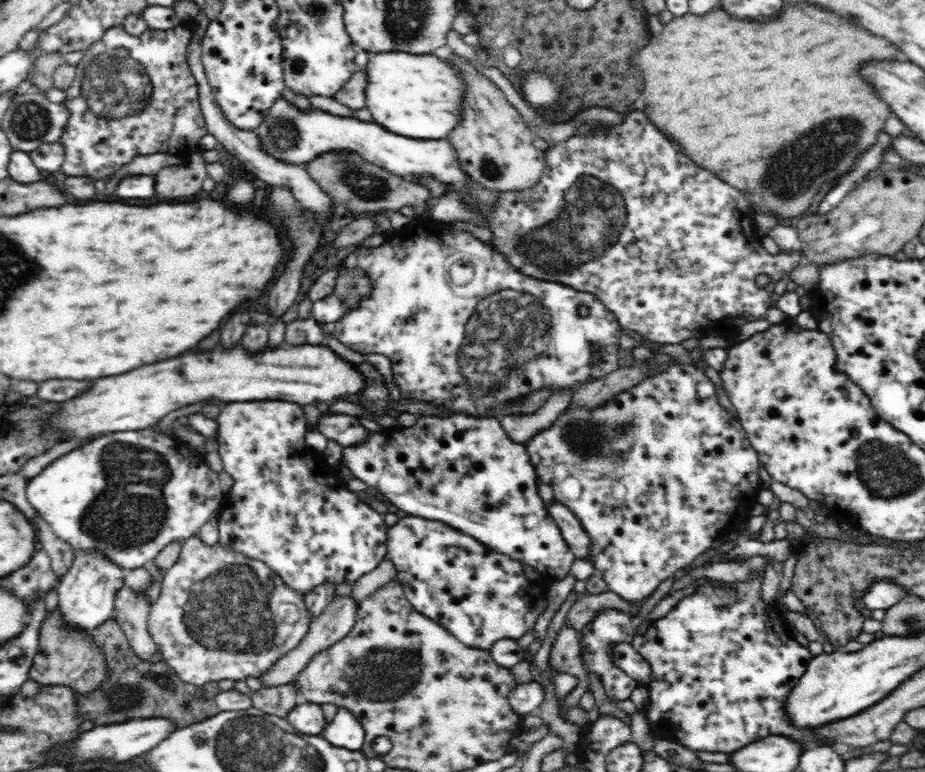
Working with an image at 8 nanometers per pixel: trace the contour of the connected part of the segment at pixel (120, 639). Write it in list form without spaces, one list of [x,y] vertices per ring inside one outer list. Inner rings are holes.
[[[115,617],[109,618],[104,621],[104,624],[94,628],[90,632],[90,636],[92,636],[94,647],[100,648],[104,653],[105,672],[107,672],[105,679],[97,685],[96,689],[92,690],[90,696],[78,696],[78,704],[80,704],[80,712],[82,712],[84,720],[92,720],[94,726],[122,724],[122,722],[133,720],[164,719],[172,728],[176,728],[176,726],[180,728],[192,724],[194,721],[214,717],[220,712],[215,703],[216,695],[221,691],[217,682],[207,683],[203,688],[204,694],[200,695],[198,687],[179,679],[175,670],[167,665],[160,652],[152,653],[149,660],[142,659],[131,648],[125,632]]]

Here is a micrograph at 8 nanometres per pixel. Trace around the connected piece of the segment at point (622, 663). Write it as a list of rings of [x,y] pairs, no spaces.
[[[619,644],[612,653],[614,663],[628,673],[640,686],[654,680],[654,672],[651,669],[651,663],[643,657],[640,653],[636,652],[633,646],[629,644]]]

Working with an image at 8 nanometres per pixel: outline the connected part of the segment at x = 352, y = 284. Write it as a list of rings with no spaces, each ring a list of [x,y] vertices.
[[[342,267],[340,276],[336,278],[334,292],[324,300],[313,302],[314,320],[331,326],[350,309],[355,309],[362,299],[368,299],[372,289],[369,276],[361,268]]]

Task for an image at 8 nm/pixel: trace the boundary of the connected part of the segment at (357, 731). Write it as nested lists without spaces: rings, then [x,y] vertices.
[[[339,707],[334,719],[325,724],[321,736],[338,748],[361,750],[364,734],[364,727],[352,715],[352,712]]]

